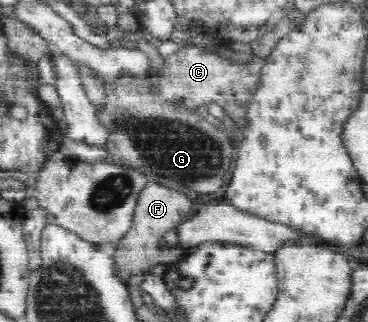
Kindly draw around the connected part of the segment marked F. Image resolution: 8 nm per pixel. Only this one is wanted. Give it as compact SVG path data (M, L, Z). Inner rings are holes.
M152 181L147 182L138 193L129 229L116 243L115 253L111 257L116 279L126 283L131 277L144 275L157 265L168 266L180 260L180 256L186 252L185 248L161 247L159 242L167 230L186 220L186 214L192 210L192 206L192 201L186 195L176 190L168 190L163 185L158 186Z

